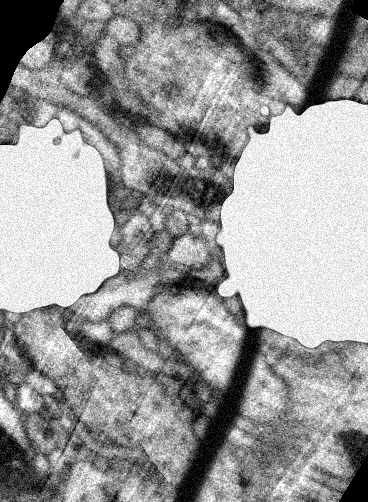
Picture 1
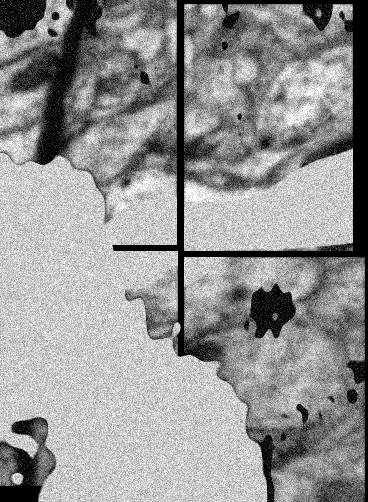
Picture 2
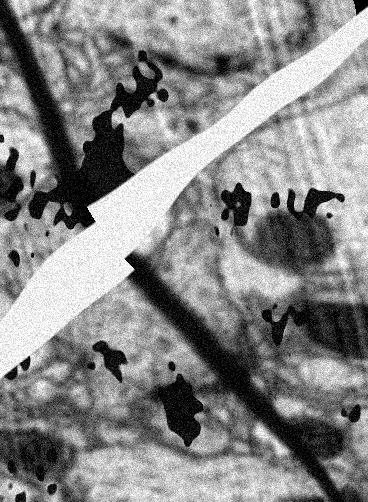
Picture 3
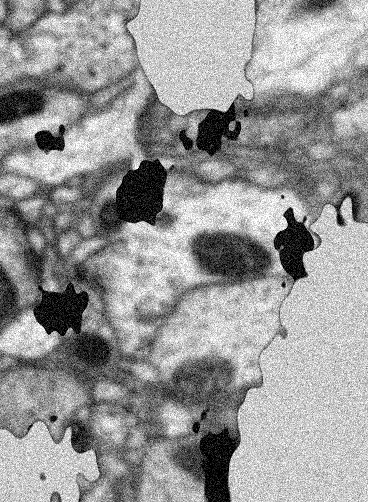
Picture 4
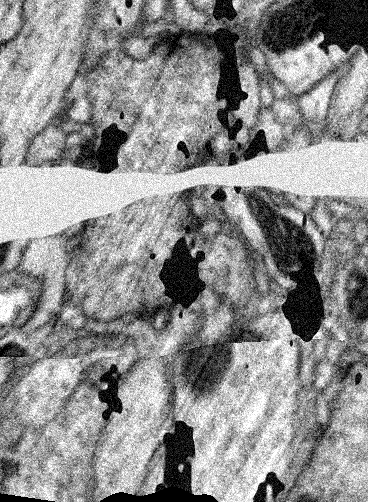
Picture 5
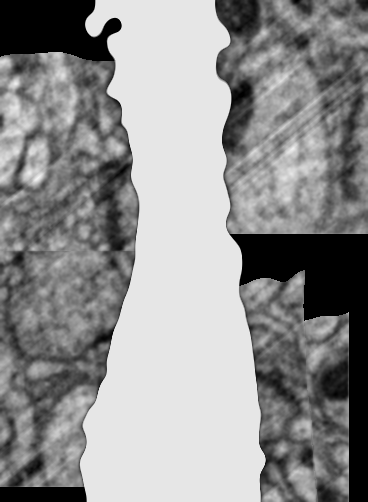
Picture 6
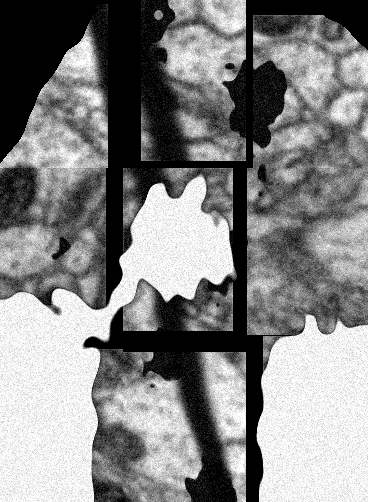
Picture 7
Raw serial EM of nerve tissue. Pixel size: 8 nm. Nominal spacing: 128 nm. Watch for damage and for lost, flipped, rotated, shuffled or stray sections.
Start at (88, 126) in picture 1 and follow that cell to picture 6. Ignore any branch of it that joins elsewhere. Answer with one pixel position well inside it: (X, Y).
(35, 171)

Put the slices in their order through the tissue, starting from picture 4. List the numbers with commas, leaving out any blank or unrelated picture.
4, 7, 2, 1, 6, 5, 3

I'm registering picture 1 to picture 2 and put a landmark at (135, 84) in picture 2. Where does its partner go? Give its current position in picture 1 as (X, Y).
(67, 441)

